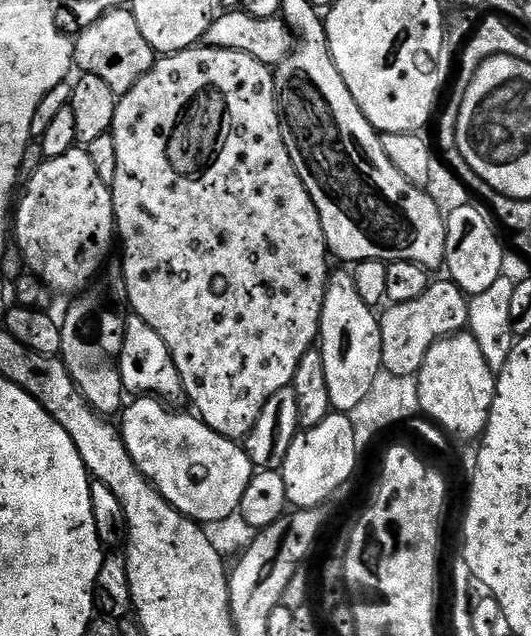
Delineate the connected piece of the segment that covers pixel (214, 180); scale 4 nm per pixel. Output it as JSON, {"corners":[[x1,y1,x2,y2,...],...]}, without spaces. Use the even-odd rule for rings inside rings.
{"corners":[[207,46,161,55,155,66,138,78,130,91,117,99,111,134,118,154,118,170,110,187,118,248,124,251,122,263,127,307,135,316,142,318,142,322,146,322,146,326,162,338,162,342,166,342,170,358,174,358,174,366,178,366,187,403,196,407,193,408,195,415,210,426,210,430,222,434,227,440,247,441,266,402,270,402,278,390,291,385,298,362,302,362,307,352,313,351,320,334,322,302,330,275,330,253,322,234,318,206,314,206,306,186,302,186,302,178,298,178,298,170,290,158,288,141,282,131,273,69,258,62,258,58,250,58,250,54]]}

